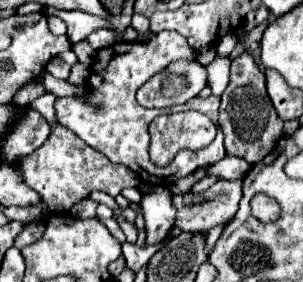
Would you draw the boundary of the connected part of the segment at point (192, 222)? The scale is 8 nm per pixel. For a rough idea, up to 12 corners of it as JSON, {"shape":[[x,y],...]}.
{"shape":[[240,180],[178,194],[176,226],[208,234],[234,218]]}

